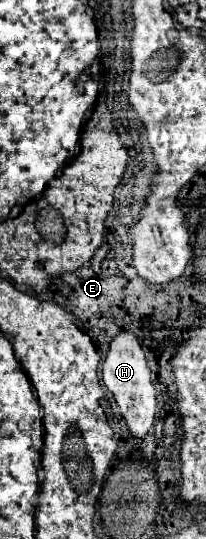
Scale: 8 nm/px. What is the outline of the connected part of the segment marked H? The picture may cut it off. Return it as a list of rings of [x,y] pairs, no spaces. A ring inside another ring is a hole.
[[[119,333],[109,341],[109,351],[101,365],[101,379],[105,387],[113,393],[129,433],[135,439],[145,439],[147,431],[153,427],[157,419],[157,401],[155,401],[155,387],[151,383],[151,371],[147,367],[145,353],[135,335]]]

